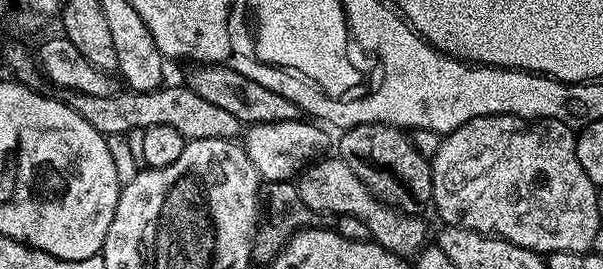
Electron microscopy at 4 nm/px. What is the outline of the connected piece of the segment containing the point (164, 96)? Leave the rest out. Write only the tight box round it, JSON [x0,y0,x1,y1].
[63,86,243,141]

